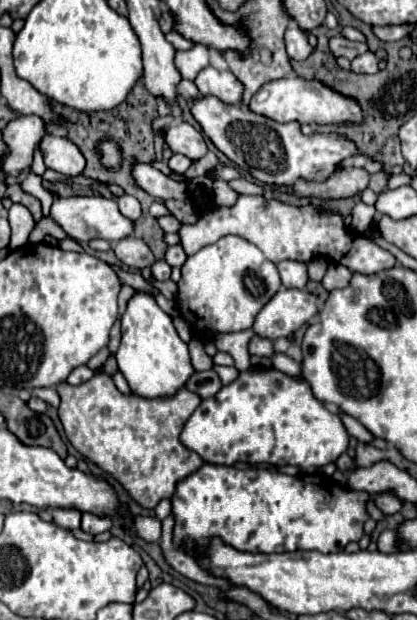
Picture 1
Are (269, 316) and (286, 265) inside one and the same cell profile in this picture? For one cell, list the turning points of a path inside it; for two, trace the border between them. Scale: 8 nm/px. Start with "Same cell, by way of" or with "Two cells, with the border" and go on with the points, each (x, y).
Two cells, with the border (282, 285), (285, 286), (285, 288), (296, 288), (299, 290), (309, 288)

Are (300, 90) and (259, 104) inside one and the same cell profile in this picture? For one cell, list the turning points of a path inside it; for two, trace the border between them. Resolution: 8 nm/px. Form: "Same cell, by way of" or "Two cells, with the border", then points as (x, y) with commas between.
Same cell, by way of (276, 106)

